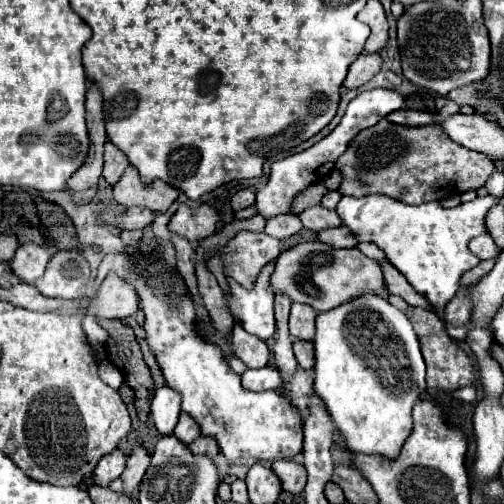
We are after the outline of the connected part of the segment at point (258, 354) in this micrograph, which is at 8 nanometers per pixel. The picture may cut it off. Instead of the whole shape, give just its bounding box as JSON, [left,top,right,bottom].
[232,319,270,368]

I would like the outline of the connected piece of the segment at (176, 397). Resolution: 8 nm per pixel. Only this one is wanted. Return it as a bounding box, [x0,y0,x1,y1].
[152,386,182,436]

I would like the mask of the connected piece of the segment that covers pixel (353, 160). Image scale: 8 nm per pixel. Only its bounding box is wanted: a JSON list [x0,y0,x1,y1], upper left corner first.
[336,118,496,204]

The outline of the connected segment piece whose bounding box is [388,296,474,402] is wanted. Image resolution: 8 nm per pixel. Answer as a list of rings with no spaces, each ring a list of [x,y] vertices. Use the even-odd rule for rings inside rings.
[[[390,296],[388,298],[392,306],[396,306],[398,310],[402,310],[408,320],[412,322],[414,326],[414,332],[420,340],[420,348],[422,348],[422,354],[424,354],[424,360],[426,360],[426,366],[428,366],[428,376],[426,376],[426,382],[428,382],[428,392],[432,396],[438,396],[442,400],[450,400],[448,392],[452,390],[458,390],[462,386],[468,386],[468,384],[474,384],[474,368],[472,368],[472,362],[470,358],[466,356],[466,352],[448,336],[446,332],[446,326],[444,322],[438,318],[436,312],[432,310],[424,310],[424,308],[412,308],[410,304],[406,304],[400,296]]]

